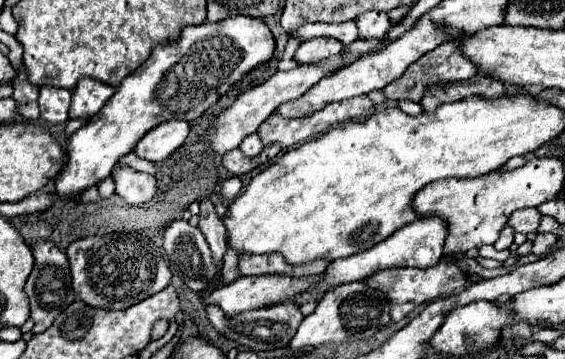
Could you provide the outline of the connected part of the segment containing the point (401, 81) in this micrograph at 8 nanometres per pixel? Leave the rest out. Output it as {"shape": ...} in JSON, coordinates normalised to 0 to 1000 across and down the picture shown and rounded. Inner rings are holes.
{"shape":[[[786,117],[786,123],[779,123],[775,134],[754,145],[750,156],[743,156],[736,173],[729,173],[729,178],[719,189],[719,201],[715,201],[704,223],[690,228],[687,245],[680,245],[680,251],[683,251],[683,256],[690,251],[687,267],[694,267],[697,279],[704,273],[704,279],[743,284],[747,267],[750,267],[750,256],[754,256],[761,240],[768,240],[768,234],[775,234],[775,228],[814,228],[814,223],[828,223],[828,217],[835,217],[839,206],[842,206],[842,189],[811,145],[811,123],[807,123],[807,117]]]}

